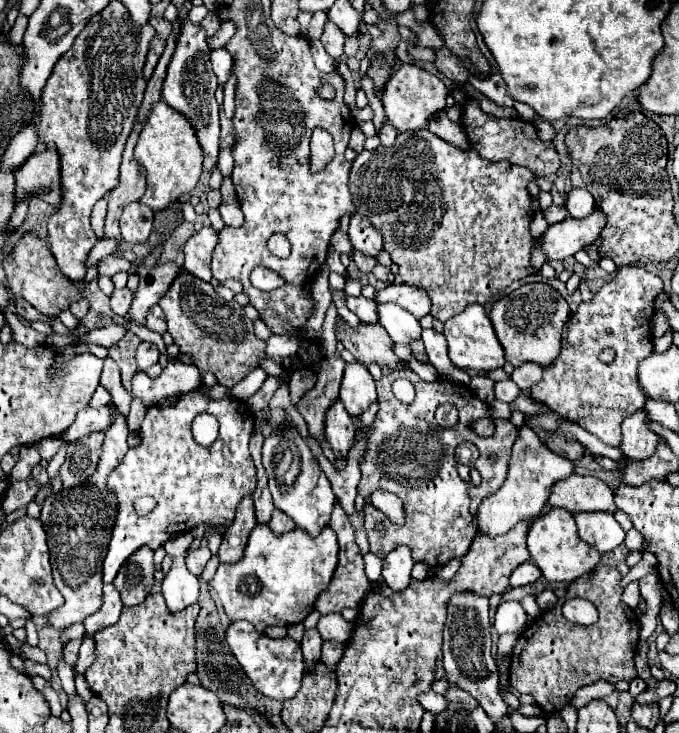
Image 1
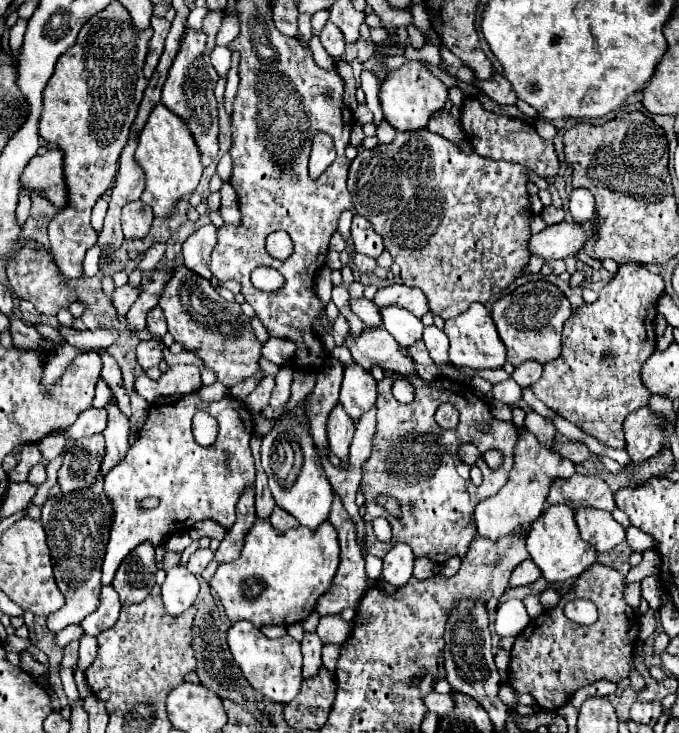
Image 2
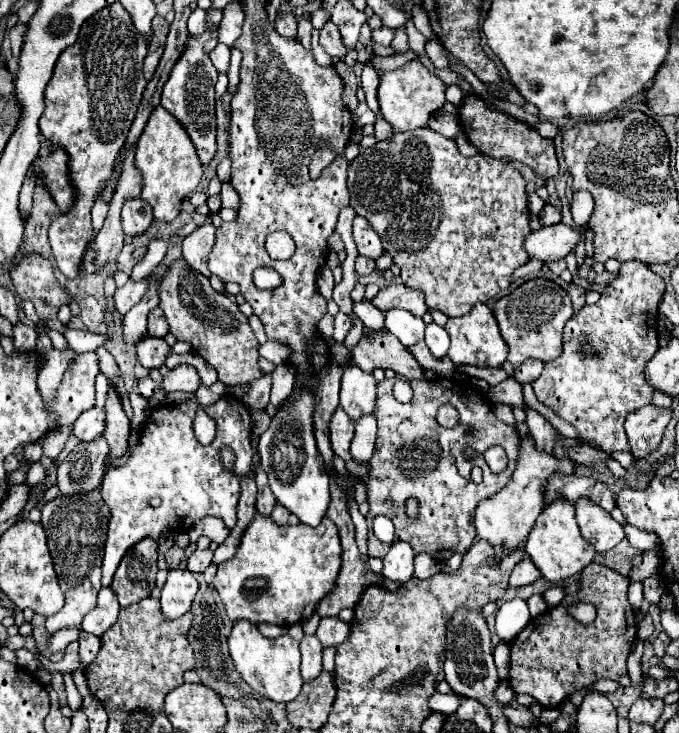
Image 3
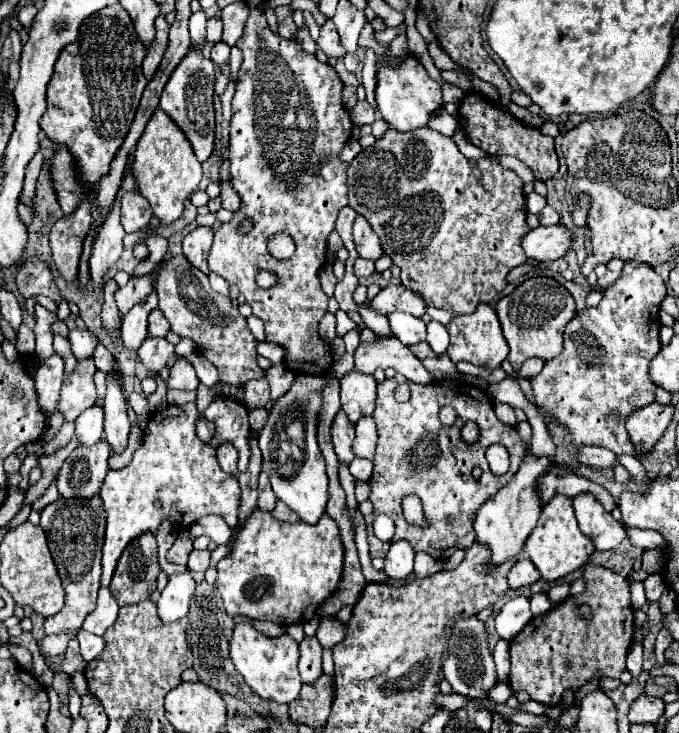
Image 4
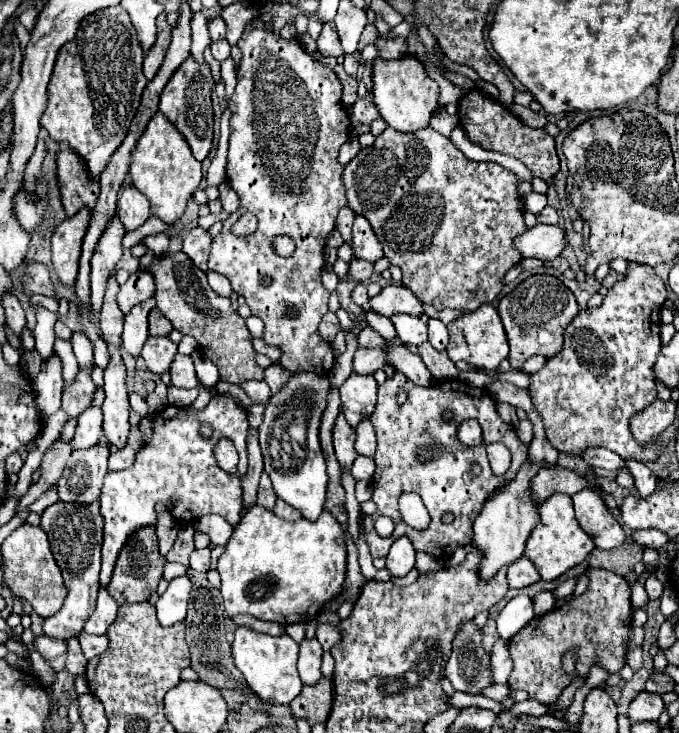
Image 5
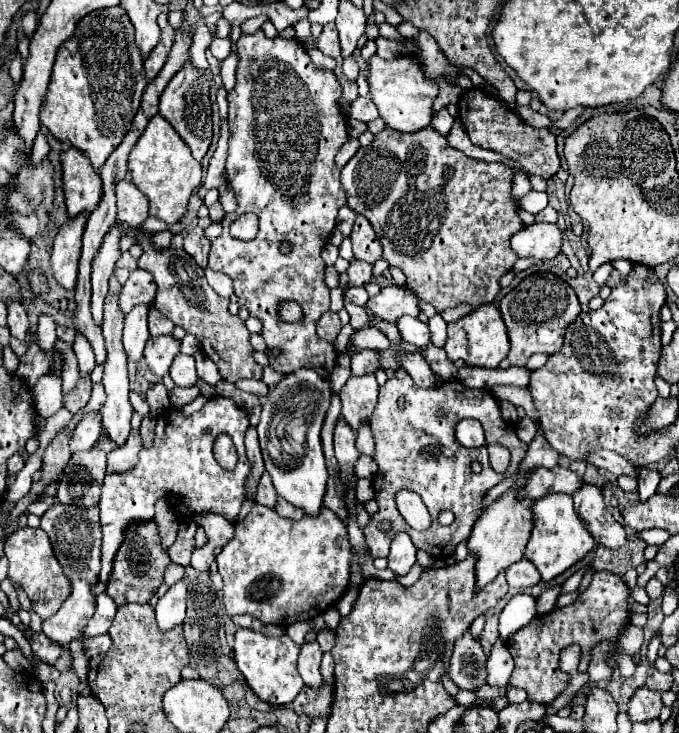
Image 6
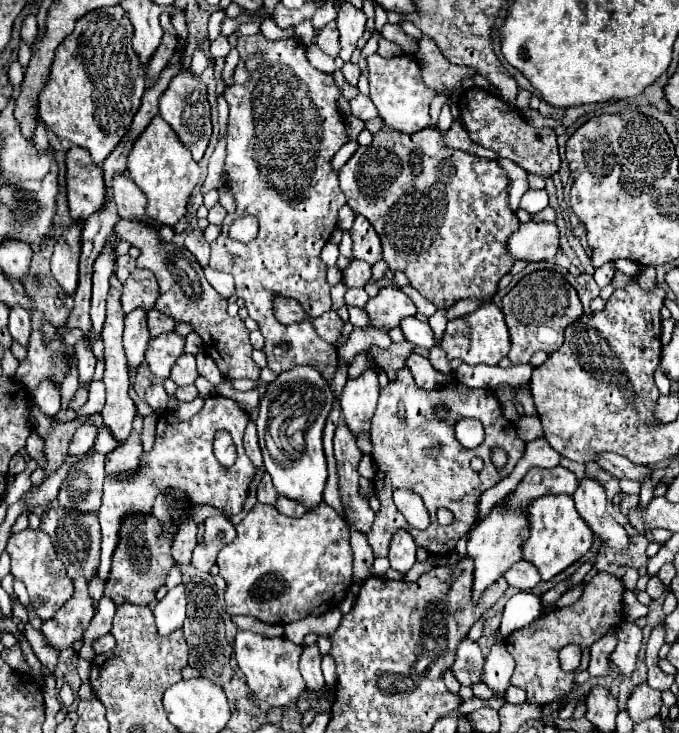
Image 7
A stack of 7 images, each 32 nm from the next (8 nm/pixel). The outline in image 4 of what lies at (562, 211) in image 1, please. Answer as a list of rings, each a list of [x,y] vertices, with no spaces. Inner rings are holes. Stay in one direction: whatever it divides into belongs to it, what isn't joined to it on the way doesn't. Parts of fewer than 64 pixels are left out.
[[[546,206],[540,214],[538,214],[538,218],[540,218],[540,224],[558,224],[560,222],[560,216],[558,216],[558,212],[552,208],[552,206]]]

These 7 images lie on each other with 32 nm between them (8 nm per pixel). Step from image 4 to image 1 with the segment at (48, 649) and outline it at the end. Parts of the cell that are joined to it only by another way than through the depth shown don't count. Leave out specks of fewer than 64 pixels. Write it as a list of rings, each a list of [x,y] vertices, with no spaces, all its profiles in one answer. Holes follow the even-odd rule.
[[[72,624],[66,630],[62,630],[60,642],[62,644],[68,644],[70,640],[76,640],[76,638],[82,638],[82,636],[84,636],[84,626],[82,624]]]

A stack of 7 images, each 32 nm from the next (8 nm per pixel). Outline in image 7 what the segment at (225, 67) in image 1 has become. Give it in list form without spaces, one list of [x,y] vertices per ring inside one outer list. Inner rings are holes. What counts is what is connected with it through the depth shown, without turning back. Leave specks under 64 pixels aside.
[[[218,36],[216,40],[212,40],[212,44],[210,44],[210,52],[212,52],[212,56],[214,56],[214,58],[228,56],[228,52],[230,52],[228,38],[226,38],[226,36]]]

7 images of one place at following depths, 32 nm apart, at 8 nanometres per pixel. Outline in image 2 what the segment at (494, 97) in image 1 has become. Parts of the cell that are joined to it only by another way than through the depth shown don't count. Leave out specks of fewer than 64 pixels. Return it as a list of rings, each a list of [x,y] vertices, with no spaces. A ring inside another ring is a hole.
[[[496,73],[492,80],[476,79],[475,86],[499,104],[514,105],[518,101],[509,82],[499,73]]]

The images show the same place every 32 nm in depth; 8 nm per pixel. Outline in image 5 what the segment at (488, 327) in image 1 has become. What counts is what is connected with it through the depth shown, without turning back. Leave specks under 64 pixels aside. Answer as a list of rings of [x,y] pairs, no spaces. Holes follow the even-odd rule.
[[[484,304],[474,312],[460,316],[458,320],[448,324],[450,342],[448,342],[448,356],[452,362],[466,360],[468,364],[484,370],[496,370],[500,362],[508,356],[508,338],[504,334],[504,324],[498,316],[498,310],[492,304]]]

